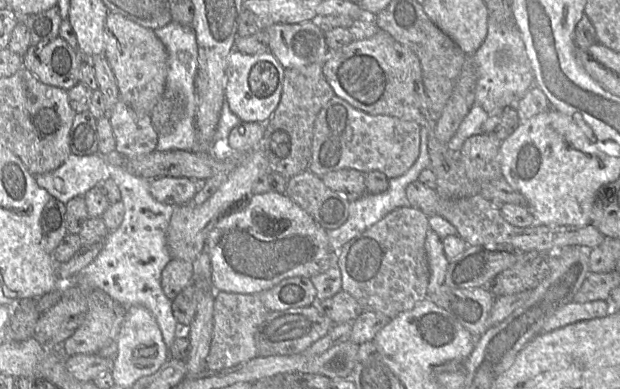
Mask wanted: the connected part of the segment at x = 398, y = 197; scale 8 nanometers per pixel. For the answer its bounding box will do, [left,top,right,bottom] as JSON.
[327,127,431,252]

